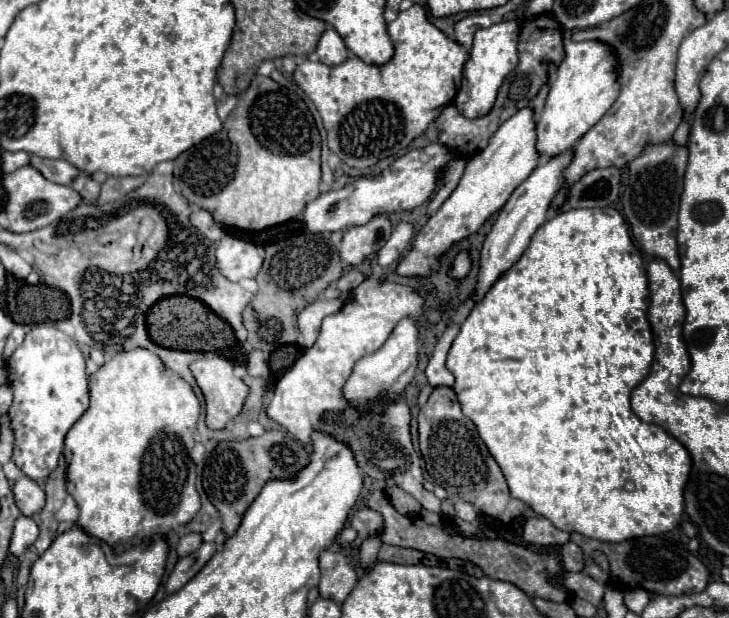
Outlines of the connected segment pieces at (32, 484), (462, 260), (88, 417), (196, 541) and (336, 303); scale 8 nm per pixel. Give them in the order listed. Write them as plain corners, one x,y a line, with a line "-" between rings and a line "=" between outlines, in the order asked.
22,476
14,484
14,498
24,516
34,516
44,508
44,488
28,476
=
460,250
454,260
452,260
452,268
448,272
448,276
452,280
458,280
462,282
468,274
470,274
470,268
472,268
472,260
470,260
470,250
=
146,348
120,352
94,372
90,376
90,406
64,440
72,452
66,490
80,508
76,524
114,552
124,552
152,534
168,538
172,530
188,524
200,510
196,472
190,458
198,416
200,402
190,384
176,374
166,374
162,360
=
186,534
178,542
178,548
176,548
178,558
184,558
184,556
196,552
196,548
200,548
200,544
202,544
202,536
200,534
=
318,298
316,302
308,304
300,314
298,314
298,328
300,334
304,338
304,346
310,348
320,332
320,324
322,318
328,314
334,314
342,308
342,300
326,300
326,298

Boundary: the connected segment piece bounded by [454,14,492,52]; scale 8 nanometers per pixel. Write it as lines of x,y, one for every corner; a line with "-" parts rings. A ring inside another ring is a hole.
470,14
470,16
466,16
466,18
456,22
456,26
454,26
454,40
470,52
476,30
488,28
490,24
492,24
492,20
486,14

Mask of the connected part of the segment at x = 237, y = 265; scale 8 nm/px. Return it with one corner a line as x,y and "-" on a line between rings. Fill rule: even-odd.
224,236
216,244
216,268
232,282
256,278
262,266
265,250
262,245

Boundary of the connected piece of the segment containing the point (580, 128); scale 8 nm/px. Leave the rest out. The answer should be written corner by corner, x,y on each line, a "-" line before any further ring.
566,34
564,48
566,58
552,76
550,94
536,126
536,146
538,152
546,156
556,156
564,150
570,150
592,128
592,124
596,124
604,112
608,112
620,94
620,82
616,80
616,52
612,52
610,44
604,44
600,40
572,42

